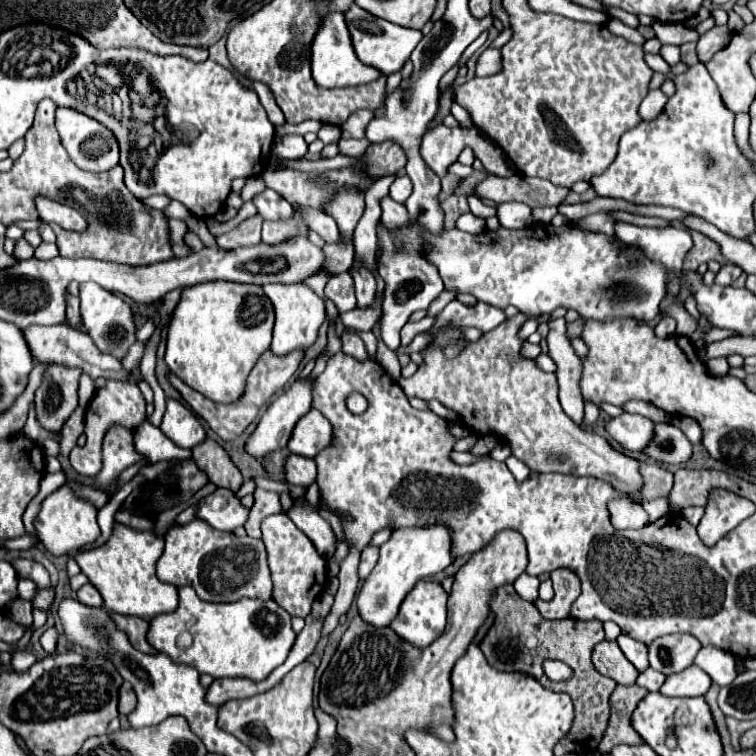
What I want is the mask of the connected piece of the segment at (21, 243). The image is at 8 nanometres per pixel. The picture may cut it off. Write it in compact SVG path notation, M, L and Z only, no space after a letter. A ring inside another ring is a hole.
M24 238L16 240L16 246L14 246L14 258L26 260L26 258L32 258L32 256L34 256L34 248L32 248Z

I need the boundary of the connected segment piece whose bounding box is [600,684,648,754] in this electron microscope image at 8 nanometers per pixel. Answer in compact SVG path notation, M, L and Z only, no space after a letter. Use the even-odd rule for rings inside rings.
M616 686L610 706L610 726L600 742L600 754L608 754L614 746L618 744L644 744L642 736L632 726L632 712L638 706L638 702L646 696L648 692L642 690L640 686Z

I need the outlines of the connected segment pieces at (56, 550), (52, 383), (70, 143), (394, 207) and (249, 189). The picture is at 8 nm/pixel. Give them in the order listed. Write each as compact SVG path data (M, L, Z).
M66 486L58 488L56 492L52 492L44 502L42 502L42 510L38 514L38 518L34 520L34 528L36 528L36 536L42 542L42 546L54 554L54 556L66 556L70 552L76 552L78 548L82 548L84 544L94 542L100 536L100 528L96 524L96 508L74 496L72 490L68 490Z
M58 364L48 366L48 370L44 374L44 382L36 390L36 420L48 432L60 432L64 422L70 418L70 414L78 406L78 380L80 380L80 374L82 374L82 370L62 368Z
M58 108L56 110L56 130L60 134L62 146L66 148L70 160L86 172L106 172L114 166L118 166L118 142L106 130L102 124L94 122L92 118L86 118L84 114L78 114L70 108Z
M384 196L380 200L380 206L382 206L382 222L386 224L386 228L398 228L398 226L404 226L408 222L406 208L402 204Z
M261 176L250 177L246 182L247 186L244 186L240 192L240 196L242 196L242 200L244 200L244 202L252 200L252 196L256 196L258 192L262 192L262 190L266 189L265 182L262 180Z

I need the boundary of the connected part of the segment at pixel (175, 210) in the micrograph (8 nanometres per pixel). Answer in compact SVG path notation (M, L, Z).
M175 200L171 201L164 209L164 213L168 218L177 218L180 220L186 220L192 215L182 203Z

